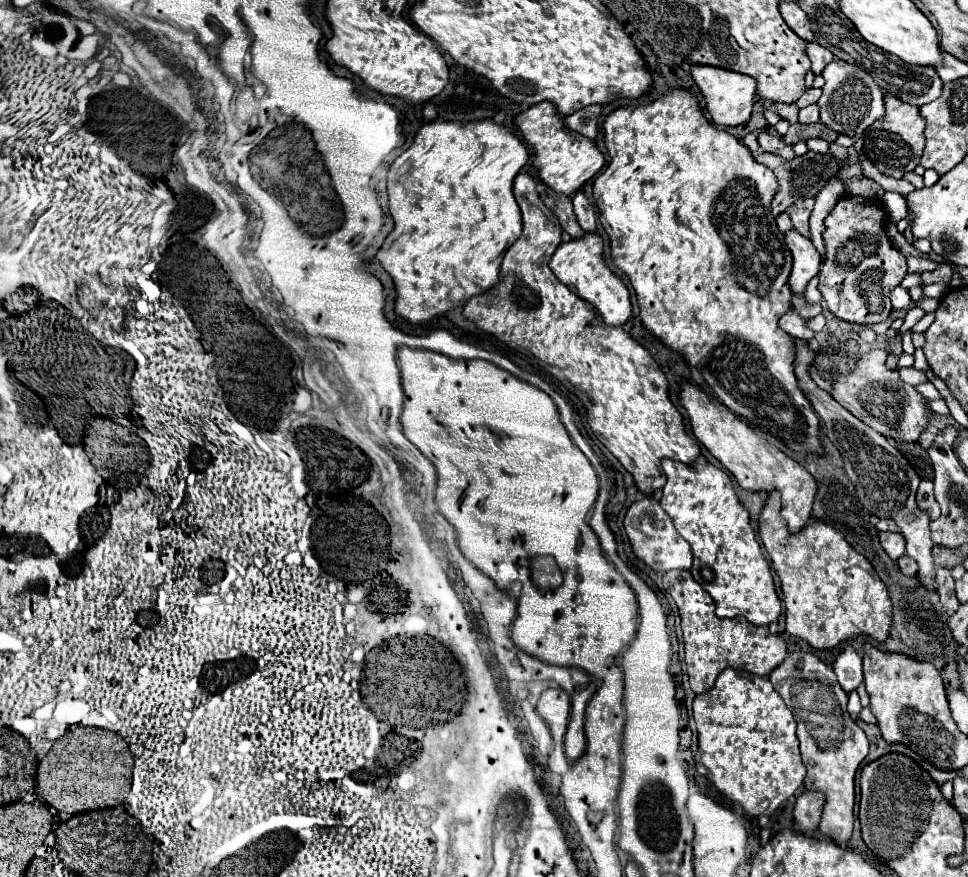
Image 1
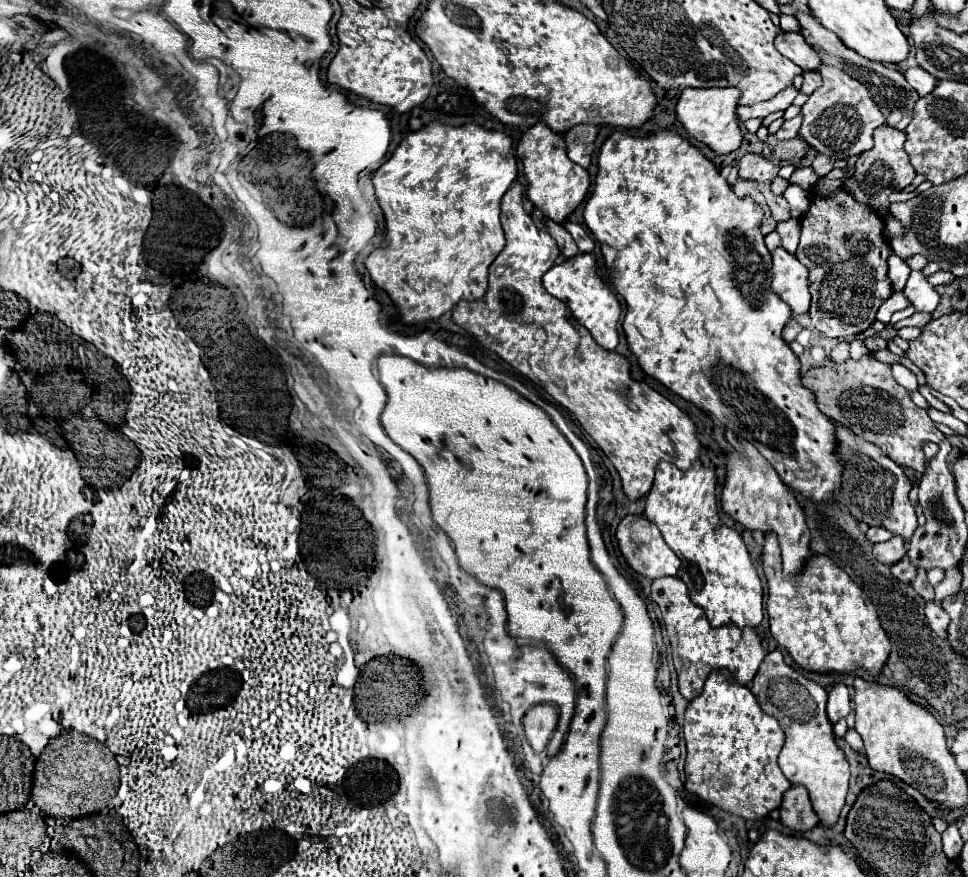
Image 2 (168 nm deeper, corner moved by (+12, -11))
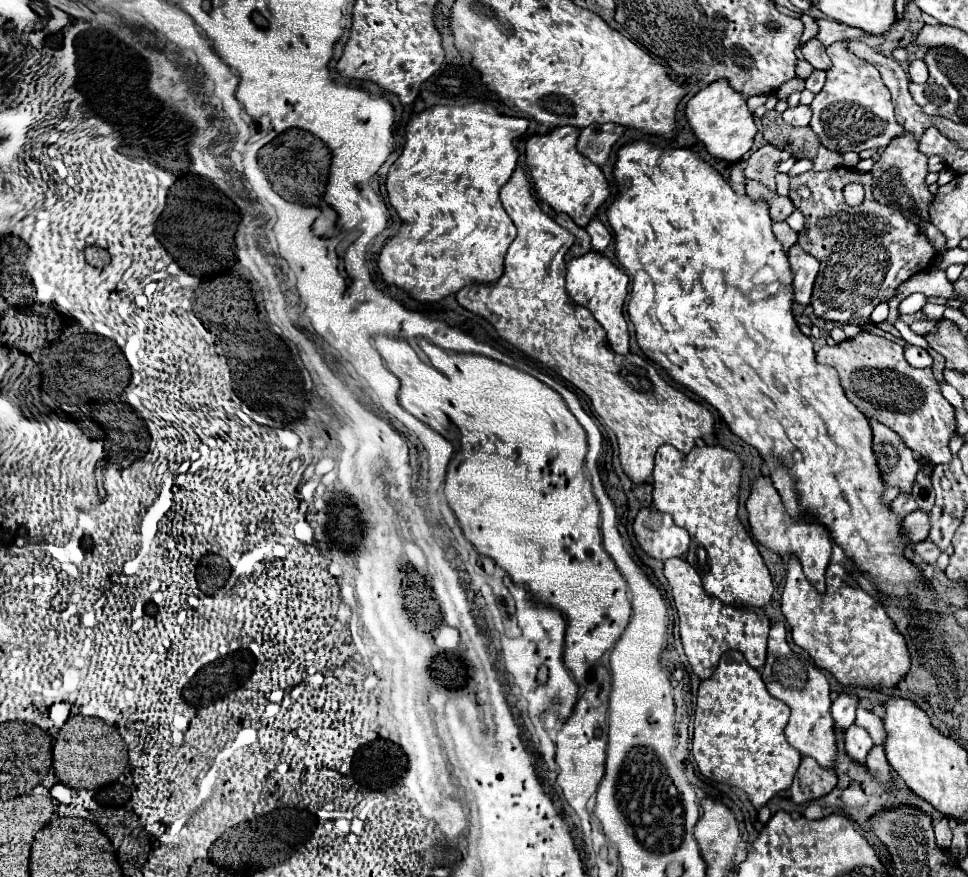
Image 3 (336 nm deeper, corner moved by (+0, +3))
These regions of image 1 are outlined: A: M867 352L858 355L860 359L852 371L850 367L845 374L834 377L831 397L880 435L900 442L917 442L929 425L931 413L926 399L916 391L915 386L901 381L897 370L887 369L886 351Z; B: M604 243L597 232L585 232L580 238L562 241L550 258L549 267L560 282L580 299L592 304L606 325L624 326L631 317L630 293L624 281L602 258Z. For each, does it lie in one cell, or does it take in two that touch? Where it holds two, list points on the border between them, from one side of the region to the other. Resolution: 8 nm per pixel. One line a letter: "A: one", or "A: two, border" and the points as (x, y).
A: one
B: one

